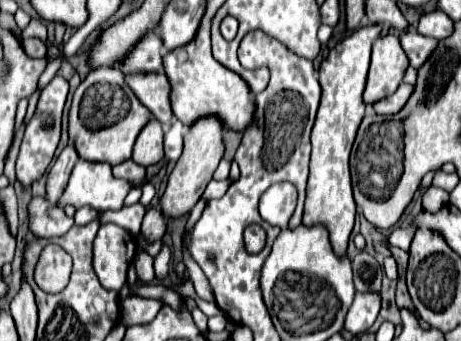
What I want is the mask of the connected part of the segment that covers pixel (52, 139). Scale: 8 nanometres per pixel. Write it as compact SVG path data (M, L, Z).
M56 75L44 89L36 107L34 117L30 119L30 123L26 125L26 133L20 145L20 153L16 159L16 181L22 185L22 189L30 189L34 181L42 179L44 173L50 167L50 161L54 157L54 151L60 143L60 133L62 133L62 111L64 111L64 103L68 97L68 81L60 75Z

